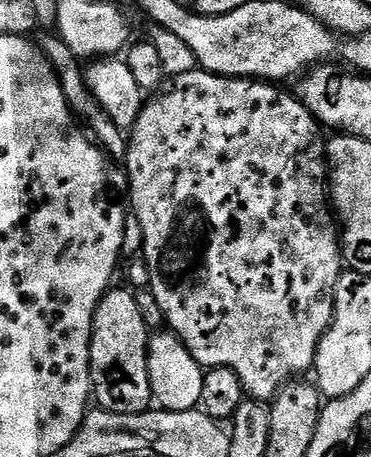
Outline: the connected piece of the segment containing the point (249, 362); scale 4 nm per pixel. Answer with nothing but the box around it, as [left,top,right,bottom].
[127,70,342,402]

